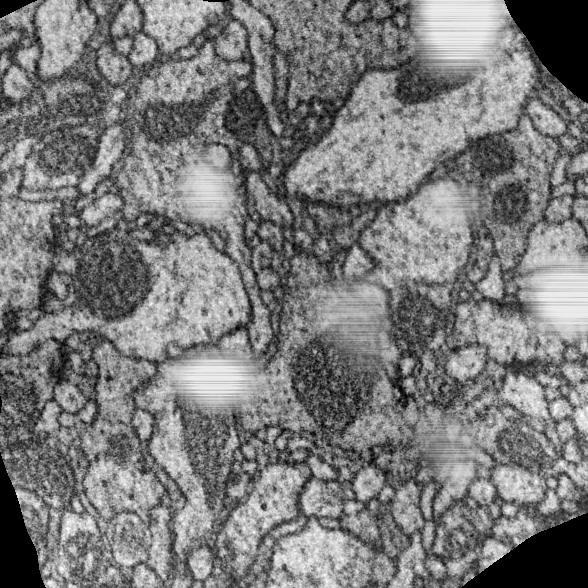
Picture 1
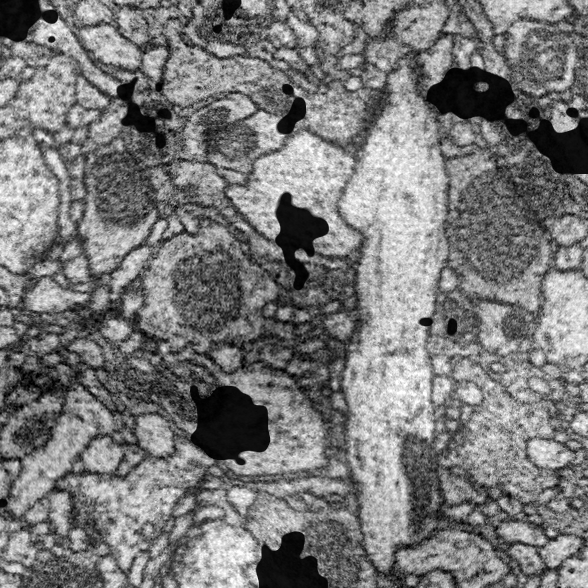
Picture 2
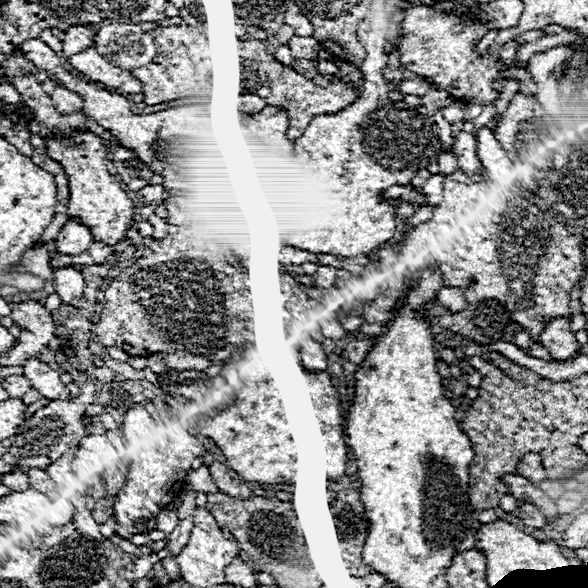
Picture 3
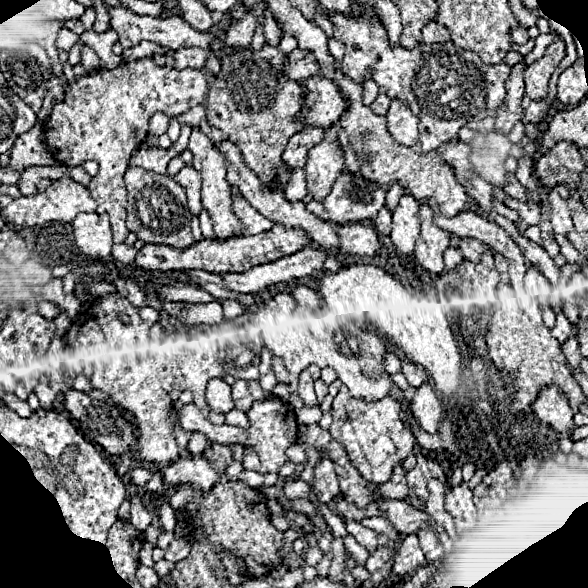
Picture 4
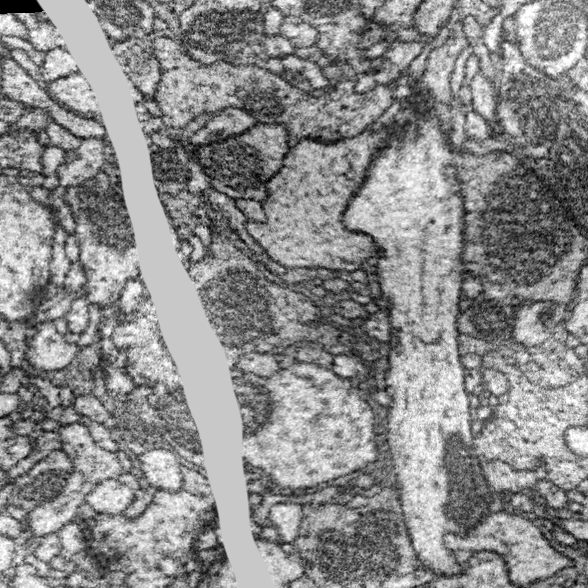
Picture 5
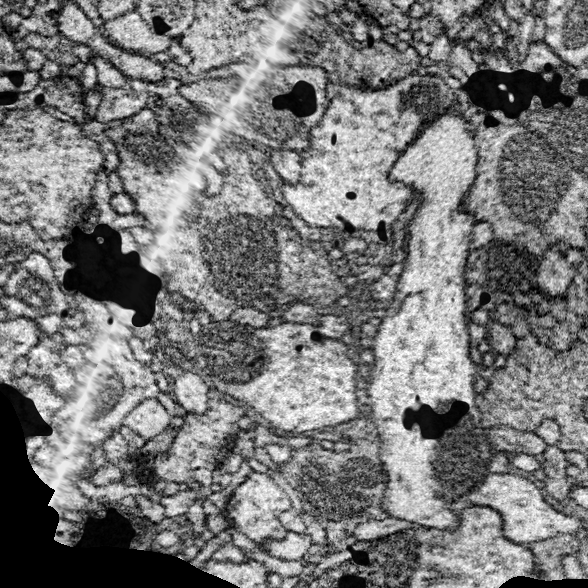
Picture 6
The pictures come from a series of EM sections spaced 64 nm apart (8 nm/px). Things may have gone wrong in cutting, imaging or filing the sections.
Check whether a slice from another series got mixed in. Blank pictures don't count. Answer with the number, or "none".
4

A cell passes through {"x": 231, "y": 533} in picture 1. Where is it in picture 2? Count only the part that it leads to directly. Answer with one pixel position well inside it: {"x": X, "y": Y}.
{"x": 118, "y": 220}

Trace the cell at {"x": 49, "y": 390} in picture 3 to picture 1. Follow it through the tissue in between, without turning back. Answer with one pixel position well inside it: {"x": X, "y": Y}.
{"x": 464, "y": 471}

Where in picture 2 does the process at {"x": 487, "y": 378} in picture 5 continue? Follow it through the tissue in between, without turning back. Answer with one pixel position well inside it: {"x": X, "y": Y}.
{"x": 466, "y": 393}

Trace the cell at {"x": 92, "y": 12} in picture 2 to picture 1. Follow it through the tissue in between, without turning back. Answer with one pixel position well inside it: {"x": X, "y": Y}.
{"x": 145, "y": 581}

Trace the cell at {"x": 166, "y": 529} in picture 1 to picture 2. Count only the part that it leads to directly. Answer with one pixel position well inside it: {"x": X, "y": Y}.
{"x": 105, "y": 43}

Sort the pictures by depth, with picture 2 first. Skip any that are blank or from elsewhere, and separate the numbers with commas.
2, 5, 6, 3, 1

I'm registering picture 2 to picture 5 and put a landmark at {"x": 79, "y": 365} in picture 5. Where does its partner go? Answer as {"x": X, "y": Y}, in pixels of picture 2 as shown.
{"x": 79, "y": 310}

